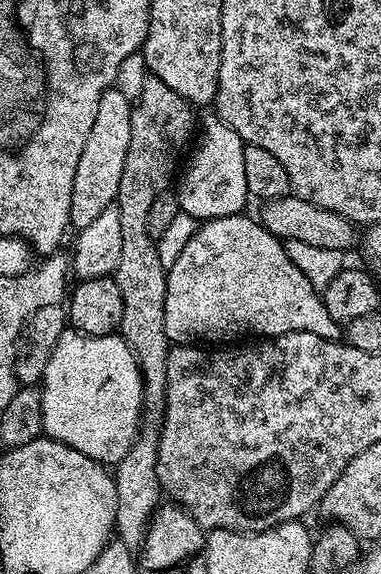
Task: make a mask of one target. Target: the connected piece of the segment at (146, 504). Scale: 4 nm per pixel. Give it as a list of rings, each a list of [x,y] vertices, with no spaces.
[[[146,78],[131,113],[131,145],[127,145],[123,177],[119,177],[115,200],[115,205],[119,208],[119,226],[123,229],[123,249],[119,253],[119,265],[115,272],[119,293],[123,293],[123,321],[119,334],[137,358],[141,370],[143,410],[137,440],[131,445],[131,449],[127,449],[127,457],[120,459],[111,471],[117,494],[113,526],[119,542],[127,545],[127,549],[134,553],[140,552],[145,530],[163,501],[161,482],[157,476],[157,450],[161,422],[165,416],[167,357],[171,346],[165,332],[167,268],[163,261],[159,261],[157,244],[147,233],[147,213],[155,197],[159,197],[159,193],[170,186],[178,170],[177,158],[180,157],[181,150],[183,155],[194,138],[193,114],[193,104],[179,97],[175,89],[163,85],[163,81],[158,79]]]

